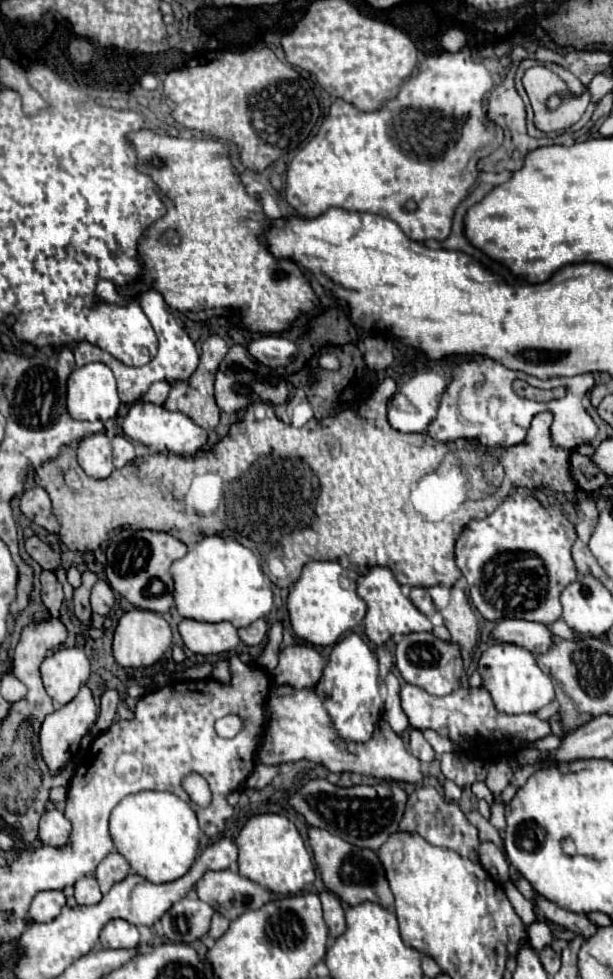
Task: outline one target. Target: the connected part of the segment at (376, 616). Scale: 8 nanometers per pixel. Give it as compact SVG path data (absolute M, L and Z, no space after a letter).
M374 567L366 575L358 579L358 595L366 601L368 613L364 619L366 635L372 643L384 645L392 635L414 633L414 631L432 631L434 625L428 621L424 613L420 613L408 595L404 595L402 585L396 581L394 573L388 567Z

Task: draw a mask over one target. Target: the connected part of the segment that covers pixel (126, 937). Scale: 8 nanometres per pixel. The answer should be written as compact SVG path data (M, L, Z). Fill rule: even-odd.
M122 919L106 923L106 927L100 933L100 943L104 949L136 949L138 941L140 941L138 929Z

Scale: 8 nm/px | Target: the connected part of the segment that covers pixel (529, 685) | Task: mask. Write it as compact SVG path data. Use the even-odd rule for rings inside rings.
M514 643L490 645L478 663L478 671L484 679L484 687L494 697L494 705L502 713L536 713L556 697L550 677L538 667L536 655Z

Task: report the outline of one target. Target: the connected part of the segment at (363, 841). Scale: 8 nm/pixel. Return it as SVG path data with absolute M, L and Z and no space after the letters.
M326 779L308 781L290 797L290 805L304 815L304 819L318 829L326 829L360 849L378 851L390 835L398 831L398 823L404 815L408 795L398 783L378 783L378 785L358 785L358 787L336 787Z

